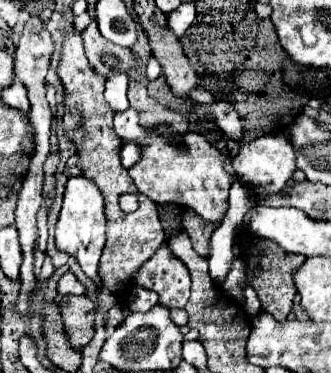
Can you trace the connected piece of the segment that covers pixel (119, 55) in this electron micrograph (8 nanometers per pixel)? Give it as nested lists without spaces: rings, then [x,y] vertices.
[[[95,21],[89,23],[89,27],[81,33],[81,37],[85,43],[85,55],[91,67],[105,79],[115,73],[129,73],[139,65],[137,55],[127,47],[117,47],[111,41],[107,41],[99,33]]]

